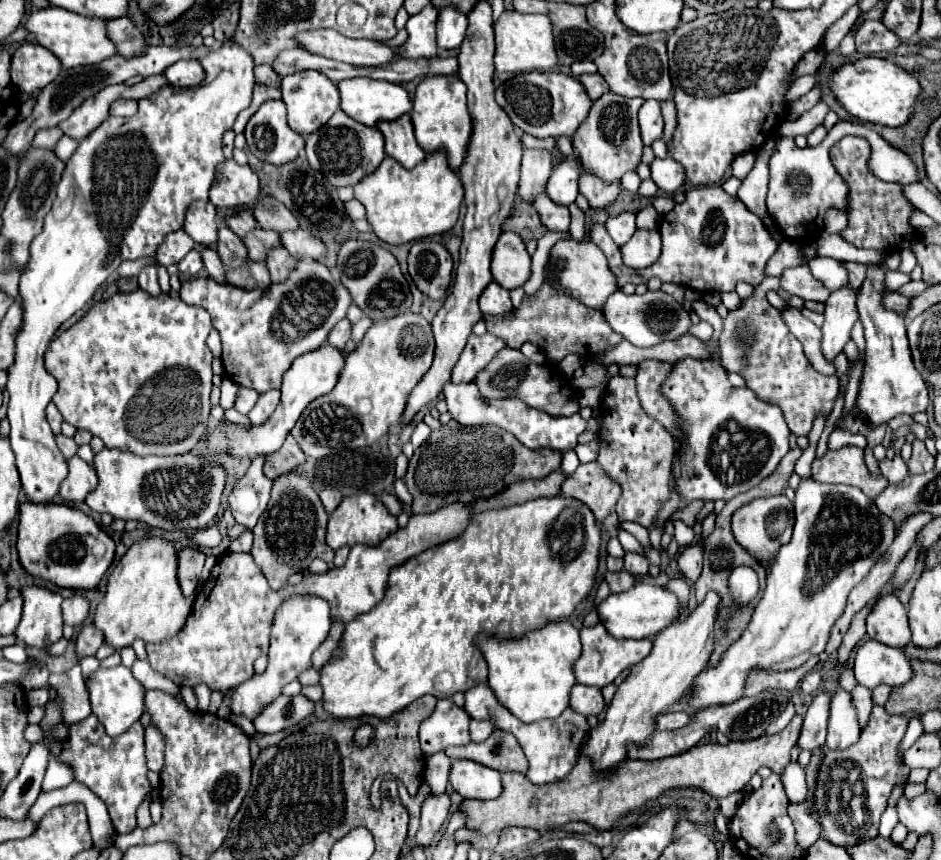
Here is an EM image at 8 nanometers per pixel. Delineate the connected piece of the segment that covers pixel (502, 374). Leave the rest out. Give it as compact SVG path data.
M502 348L502 352L498 352L498 356L494 356L494 360L490 360L490 364L482 368L482 372L478 372L478 376L474 378L474 384L480 388L480 394L486 400L518 398L526 402L530 408L542 410L550 416L572 416L580 410L580 404L578 404L580 396L572 392L570 384L558 372L550 370L548 366L526 360L520 354L520 350L514 350L514 348Z

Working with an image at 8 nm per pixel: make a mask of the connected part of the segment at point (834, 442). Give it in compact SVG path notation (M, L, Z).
M834 430L830 440L828 440L828 446L830 450L840 450L844 446L858 446L858 448L866 448L866 438L862 434L854 434L854 432L848 432L848 430Z

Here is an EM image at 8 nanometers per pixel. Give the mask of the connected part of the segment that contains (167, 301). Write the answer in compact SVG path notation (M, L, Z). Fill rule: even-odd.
M136 290L130 294L116 292L104 302L96 302L76 324L72 324L68 330L64 330L58 338L52 340L50 352L46 352L46 368L48 372L58 380L58 392L54 394L54 404L60 410L62 418L80 428L80 430L90 430L94 436L102 438L102 442L108 448L122 448L130 450L138 456L174 456L174 454L186 454L190 452L200 438L208 430L208 418L210 418L210 390L212 390L212 352L206 346L206 338L212 329L212 319L210 314L203 308L190 306L184 303L179 297L170 298L168 294L158 294L150 296L148 292Z

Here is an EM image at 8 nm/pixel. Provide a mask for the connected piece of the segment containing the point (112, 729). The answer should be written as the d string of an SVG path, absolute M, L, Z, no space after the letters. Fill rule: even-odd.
M126 666L98 668L90 676L86 676L84 682L86 682L86 690L88 690L92 712L104 724L108 736L112 736L112 738L120 736L134 722L140 720L140 716L144 712L144 692L146 692L146 688L132 676L130 668L126 668Z

